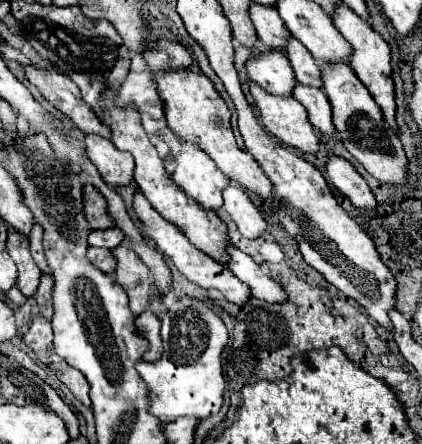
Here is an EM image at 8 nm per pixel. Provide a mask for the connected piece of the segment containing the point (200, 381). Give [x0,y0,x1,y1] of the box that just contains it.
[136,298,228,422]

